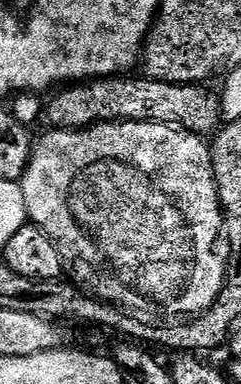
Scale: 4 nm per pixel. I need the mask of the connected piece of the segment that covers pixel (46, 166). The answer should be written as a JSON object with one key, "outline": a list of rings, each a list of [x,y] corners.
{"outline":[[[112,120],[93,124],[90,128],[47,130],[40,140],[38,137],[19,185],[21,194],[25,194],[28,221],[40,228],[57,246],[57,254],[63,263],[63,276],[88,296],[106,304],[118,304],[124,310],[135,310],[138,304],[160,304],[163,308],[188,308],[191,314],[198,314],[214,306],[225,283],[225,267],[215,253],[215,243],[221,240],[219,227],[222,229],[225,221],[219,207],[215,174],[211,170],[211,149],[206,143],[203,145],[203,140],[202,135],[187,132],[184,128],[155,124],[151,120]]]}

